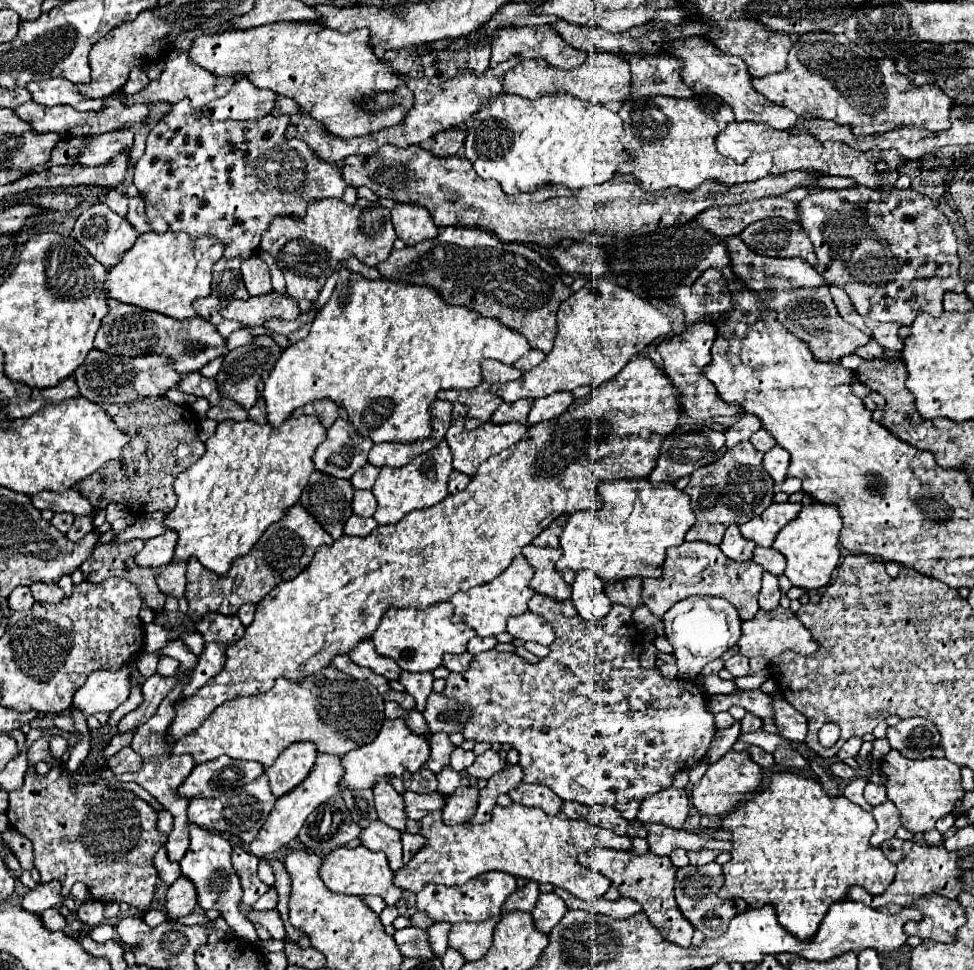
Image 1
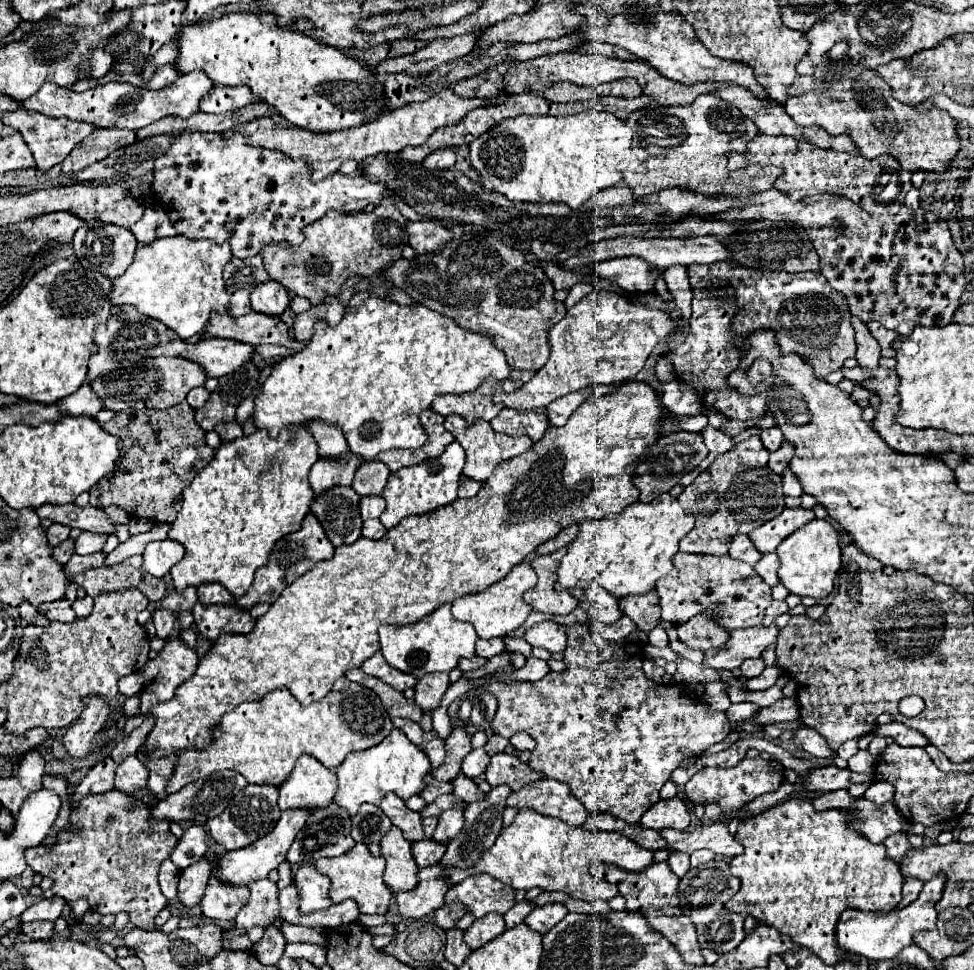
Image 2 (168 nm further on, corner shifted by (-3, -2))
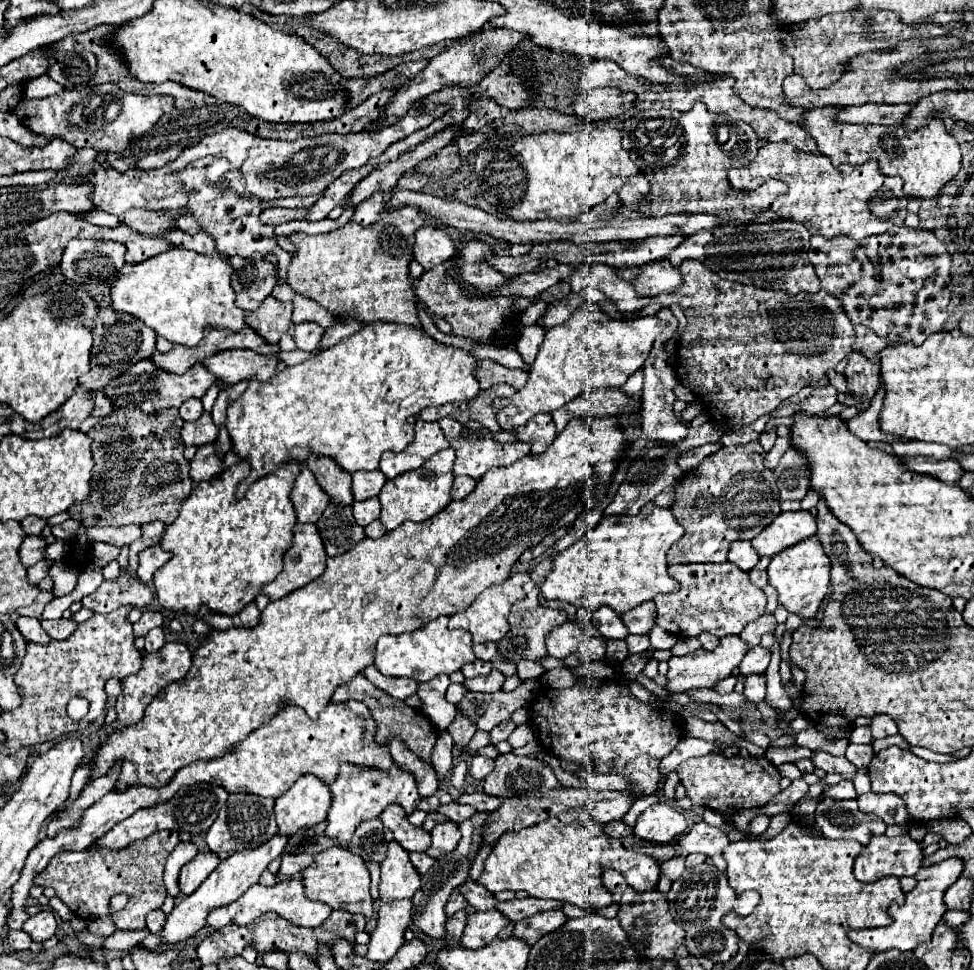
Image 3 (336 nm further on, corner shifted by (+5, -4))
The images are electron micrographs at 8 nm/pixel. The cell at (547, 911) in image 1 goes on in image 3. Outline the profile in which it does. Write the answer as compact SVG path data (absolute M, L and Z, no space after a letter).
M561 909L543 911L543 913L537 913L533 917L517 921L515 929L513 929L513 935L527 941L529 945L533 945L543 935L547 935L547 933L555 931L557 927L561 927L565 921L567 921L567 917L565 917L565 913Z

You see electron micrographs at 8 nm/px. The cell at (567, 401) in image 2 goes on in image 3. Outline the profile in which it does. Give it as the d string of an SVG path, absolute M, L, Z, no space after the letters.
M601 389L601 391L587 391L585 395L577 395L577 399L571 399L569 403L565 403L565 407L553 411L551 417L559 433L573 417L619 415L619 413L635 411L637 407L639 407L637 399L627 397L619 389Z

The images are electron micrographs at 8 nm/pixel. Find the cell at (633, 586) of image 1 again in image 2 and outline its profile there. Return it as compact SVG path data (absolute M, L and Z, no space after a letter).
M655 591L637 597L623 597L619 599L619 607L637 625L637 629L645 633L655 629L661 621L661 607Z

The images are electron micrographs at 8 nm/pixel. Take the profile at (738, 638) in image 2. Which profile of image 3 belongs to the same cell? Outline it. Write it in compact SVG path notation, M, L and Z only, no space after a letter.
M727 635L719 639L719 645L713 651L707 649L697 649L695 653L689 653L685 657L671 657L669 659L669 673L667 673L667 691L681 693L693 687L711 687L715 681L725 679L735 667L739 667L741 659L749 651L749 645L739 637L739 635Z

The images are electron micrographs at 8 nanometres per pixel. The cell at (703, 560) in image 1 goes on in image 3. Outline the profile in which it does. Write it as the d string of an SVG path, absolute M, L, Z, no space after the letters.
M731 561L721 565L687 563L671 565L669 575L679 581L679 589L673 593L659 593L653 601L657 605L657 625L677 637L697 637L703 631L715 637L739 635L743 627L765 613L765 593L749 581L749 575Z

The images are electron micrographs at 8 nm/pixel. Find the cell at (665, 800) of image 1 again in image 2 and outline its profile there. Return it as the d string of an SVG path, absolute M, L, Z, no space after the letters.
M673 797L673 799L661 799L659 803L655 803L643 817L641 817L641 825L645 829L679 829L685 831L691 823L691 815L689 809L685 805L683 799Z

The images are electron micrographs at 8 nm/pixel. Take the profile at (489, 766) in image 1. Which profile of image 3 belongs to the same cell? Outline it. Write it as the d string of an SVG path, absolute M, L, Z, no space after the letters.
M513 753L499 755L495 759L495 769L483 781L483 791L495 797L539 797L555 787L561 785L545 763L535 757L517 757Z

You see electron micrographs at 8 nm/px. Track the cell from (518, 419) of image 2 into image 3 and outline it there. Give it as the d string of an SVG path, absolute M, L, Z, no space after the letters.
M545 413L545 415L533 415L529 419L529 423L517 427L517 429L501 429L501 431L493 433L493 439L501 441L501 443L527 441L527 443L531 443L531 453L543 453L555 435L557 435L555 423L551 419L551 415Z

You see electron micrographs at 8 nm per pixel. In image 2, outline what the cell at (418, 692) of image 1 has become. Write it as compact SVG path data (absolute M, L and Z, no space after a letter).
M429 673L421 677L415 685L415 701L421 709L433 711L441 705L441 699L451 685L449 673Z

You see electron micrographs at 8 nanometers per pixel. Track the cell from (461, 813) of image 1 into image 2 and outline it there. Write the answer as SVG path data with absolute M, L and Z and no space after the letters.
M453 807L453 809L445 811L445 813L441 813L439 825L437 825L435 833L433 833L433 841L447 845L453 837L457 837L457 833L461 833L463 821L465 819L463 819L463 809L461 807Z

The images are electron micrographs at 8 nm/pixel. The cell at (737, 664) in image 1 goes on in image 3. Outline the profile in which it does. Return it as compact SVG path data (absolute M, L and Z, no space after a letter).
M753 647L753 651L749 651L741 665L739 665L739 673L741 675L751 675L751 673L765 673L767 665L771 659L771 651L763 649L763 647Z

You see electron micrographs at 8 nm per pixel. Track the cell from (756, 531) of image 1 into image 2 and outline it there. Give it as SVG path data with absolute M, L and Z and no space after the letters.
M803 507L783 509L781 515L767 521L759 529L751 531L749 537L761 553L771 553L779 547L779 543L785 537L789 537L791 533L795 533L799 527L803 527L805 523L809 523L813 519L815 519L815 513L811 509L803 509Z

